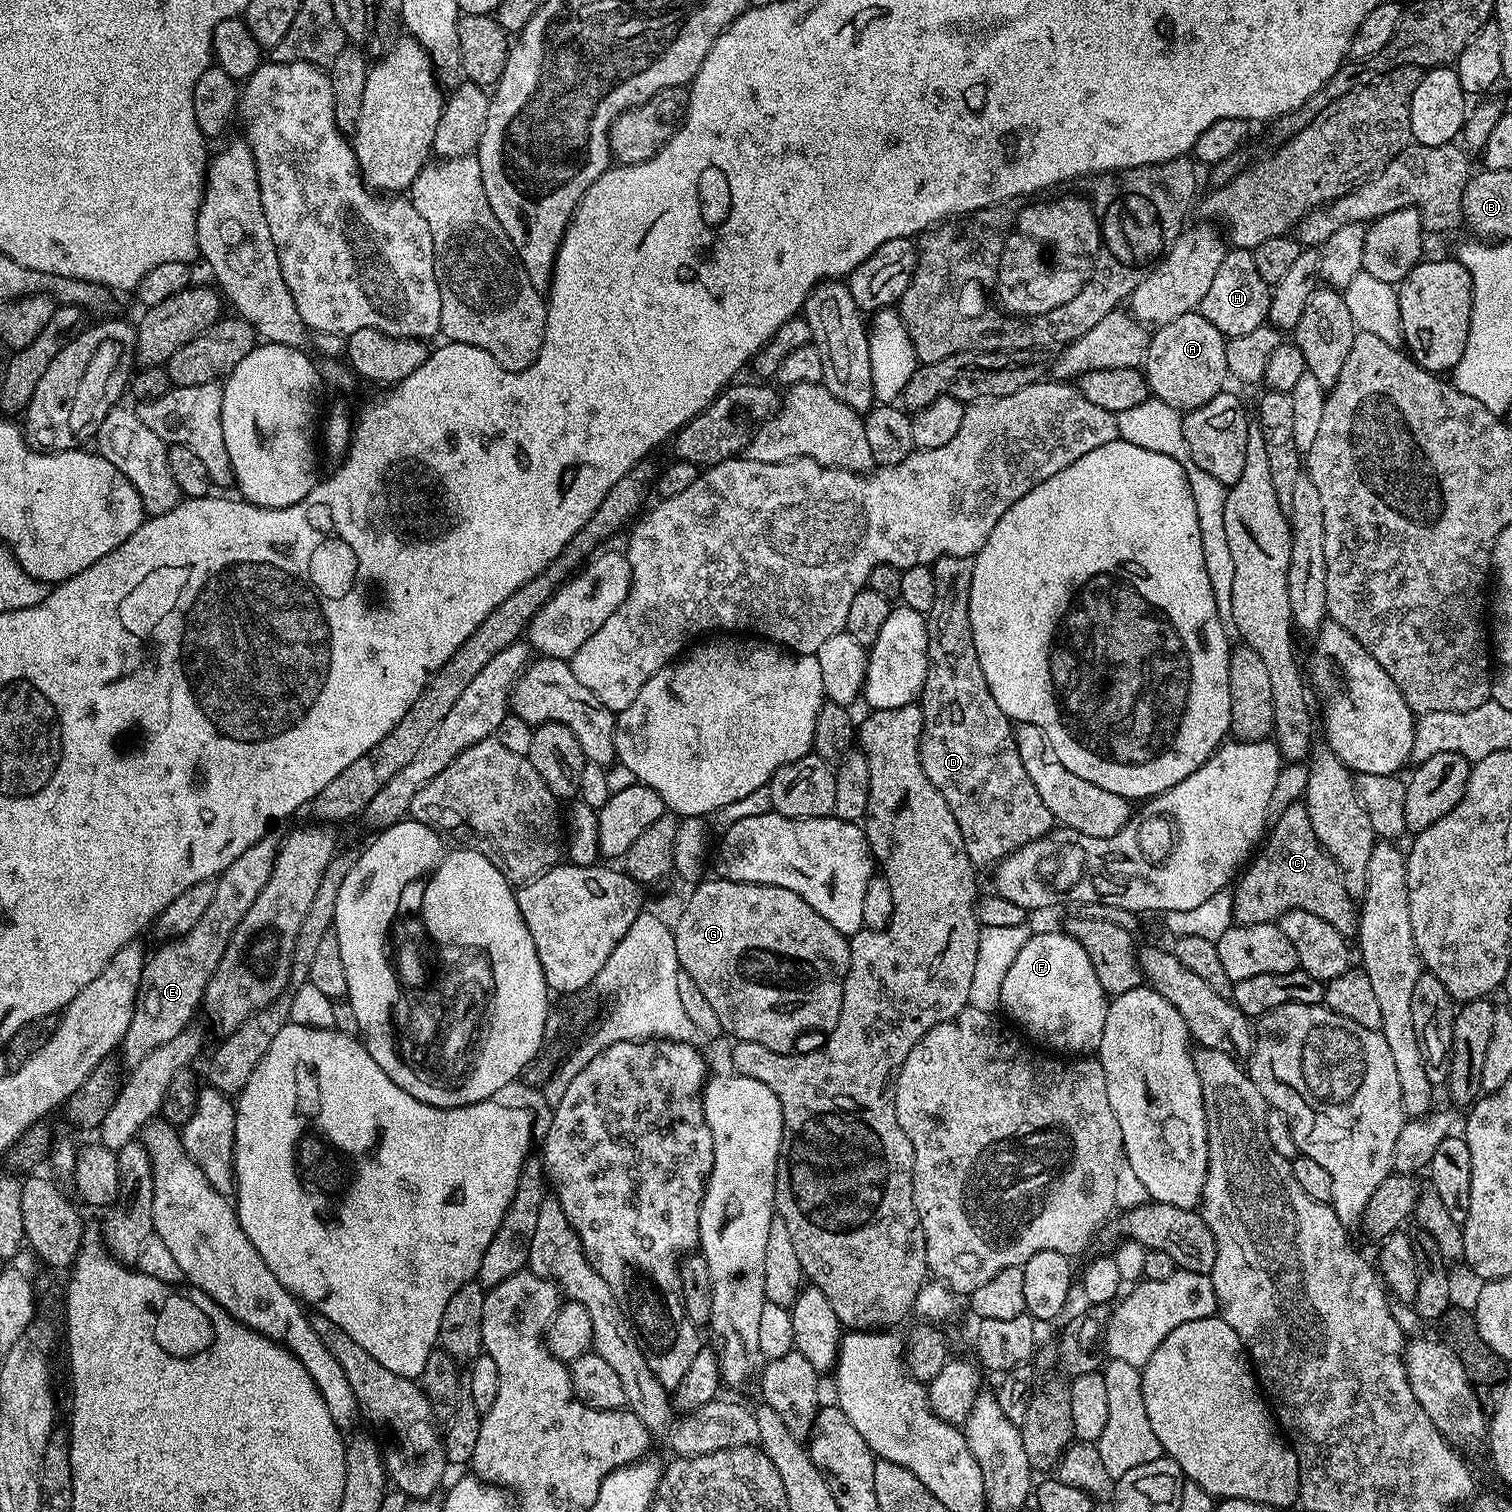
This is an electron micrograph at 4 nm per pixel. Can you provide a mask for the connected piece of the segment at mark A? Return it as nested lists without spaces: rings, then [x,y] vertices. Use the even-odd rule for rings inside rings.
[[[1199,311],[1182,314],[1174,322],[1159,325],[1151,333],[1146,357],[1146,375],[1151,395],[1181,413],[1210,402],[1225,387],[1226,337]]]

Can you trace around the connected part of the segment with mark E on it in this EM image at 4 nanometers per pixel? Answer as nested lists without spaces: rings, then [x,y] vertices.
[[[275,834],[263,836],[257,844],[250,846],[250,850],[246,850],[246,854],[242,854],[234,862],[230,862],[230,866],[225,872],[221,872],[216,880],[214,898],[210,898],[210,906],[206,906],[202,918],[198,918],[198,922],[180,939],[161,943],[159,945],[161,948],[153,956],[147,957],[132,1010],[132,1021],[125,1032],[124,1039],[118,1045],[118,1052],[124,1055],[128,1066],[135,1066],[138,1062],[142,1062],[142,1058],[146,1058],[146,1054],[150,1054],[158,1046],[170,1042],[191,1025],[188,1023],[191,1022],[192,1015],[201,1007],[206,986],[210,982],[214,970],[218,970],[218,962],[222,962],[222,954],[226,950],[228,939],[234,934],[238,922],[242,922],[246,910],[250,910],[250,906],[254,906],[254,898],[258,898],[258,894],[262,894],[262,886],[266,886],[272,873],[272,866],[276,861],[276,849],[280,847],[281,843],[279,835],[277,837]]]

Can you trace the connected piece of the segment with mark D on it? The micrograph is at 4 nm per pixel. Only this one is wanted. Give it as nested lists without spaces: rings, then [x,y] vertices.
[[[940,556],[930,565],[934,574],[934,606],[926,614],[929,646],[928,669],[923,691],[918,696],[924,729],[920,735],[922,770],[936,782],[936,789],[947,799],[963,833],[966,854],[974,866],[995,866],[1024,844],[1034,842],[1051,832],[1054,821],[1046,810],[1030,774],[1018,758],[1013,721],[1000,709],[988,689],[978,654],[974,650],[972,627],[968,617],[972,560],[967,556]]]

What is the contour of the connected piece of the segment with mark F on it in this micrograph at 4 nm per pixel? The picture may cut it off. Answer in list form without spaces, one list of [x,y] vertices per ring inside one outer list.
[[[1060,930],[1029,935],[1002,978],[1000,1003],[1045,1049],[1092,1054],[1102,1042],[1110,1000],[1098,982],[1090,954],[1067,931]]]

